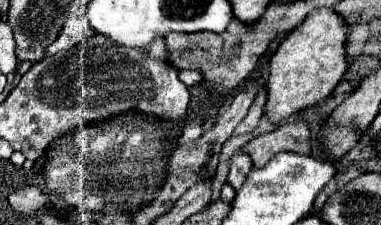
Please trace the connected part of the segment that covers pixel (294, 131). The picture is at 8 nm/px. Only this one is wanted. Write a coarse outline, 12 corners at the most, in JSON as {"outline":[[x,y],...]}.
{"outline":[[286,122],[242,146],[256,168],[278,152],[310,152],[304,122]]}

